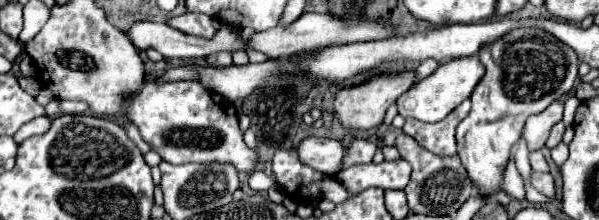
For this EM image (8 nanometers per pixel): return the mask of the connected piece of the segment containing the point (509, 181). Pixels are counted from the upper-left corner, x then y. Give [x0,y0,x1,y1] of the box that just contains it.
[501,156,525,200]

